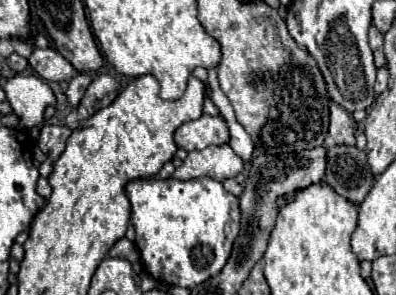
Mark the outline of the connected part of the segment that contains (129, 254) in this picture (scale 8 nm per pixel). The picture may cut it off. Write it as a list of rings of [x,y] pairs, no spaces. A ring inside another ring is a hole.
[[[122,237],[120,241],[114,243],[114,247],[110,249],[110,255],[112,255],[112,257],[122,257],[122,259],[126,259],[126,261],[130,261],[130,263],[136,263],[136,261],[140,259],[138,249],[136,249],[134,243],[128,241],[126,237]]]

